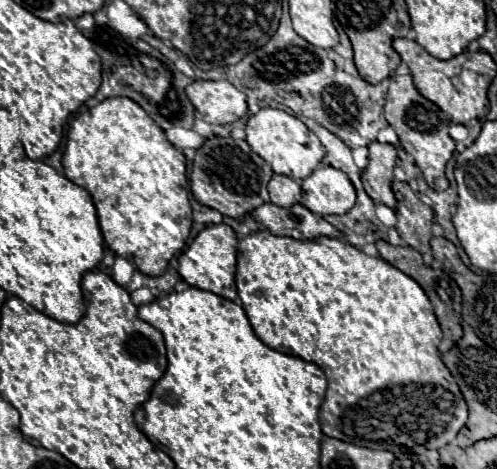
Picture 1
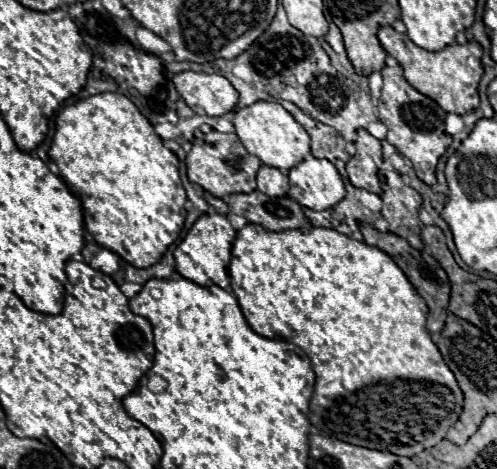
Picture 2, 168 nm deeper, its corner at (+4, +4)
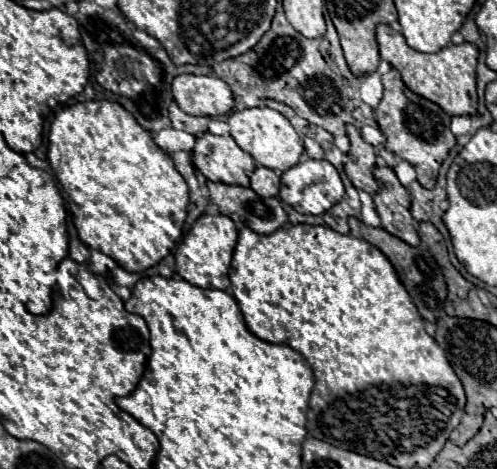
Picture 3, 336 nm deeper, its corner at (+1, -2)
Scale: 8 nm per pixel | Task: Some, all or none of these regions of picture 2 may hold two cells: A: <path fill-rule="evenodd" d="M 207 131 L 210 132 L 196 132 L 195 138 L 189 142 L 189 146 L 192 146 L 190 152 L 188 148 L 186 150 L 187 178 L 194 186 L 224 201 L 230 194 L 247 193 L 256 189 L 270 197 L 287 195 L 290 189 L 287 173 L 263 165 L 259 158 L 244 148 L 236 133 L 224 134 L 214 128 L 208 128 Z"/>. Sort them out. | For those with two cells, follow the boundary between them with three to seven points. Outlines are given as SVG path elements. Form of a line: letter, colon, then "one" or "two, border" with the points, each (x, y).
A: two, border (263, 165), (255, 173), (257, 188)

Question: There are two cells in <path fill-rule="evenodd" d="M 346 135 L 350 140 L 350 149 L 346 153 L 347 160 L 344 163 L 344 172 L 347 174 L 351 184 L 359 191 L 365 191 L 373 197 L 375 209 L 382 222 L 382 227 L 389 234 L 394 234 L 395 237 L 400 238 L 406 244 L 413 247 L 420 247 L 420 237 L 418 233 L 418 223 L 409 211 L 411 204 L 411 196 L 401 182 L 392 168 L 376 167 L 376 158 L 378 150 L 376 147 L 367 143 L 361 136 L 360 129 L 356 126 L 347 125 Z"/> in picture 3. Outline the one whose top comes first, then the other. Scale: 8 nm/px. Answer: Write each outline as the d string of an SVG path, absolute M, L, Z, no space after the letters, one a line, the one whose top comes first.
M347 125L346 135L350 140L350 149L346 153L344 172L357 190L365 191L373 197L379 191L377 180L373 175L378 150L363 139L360 129L356 126Z
M387 165L375 167L373 175L379 186L373 201L383 229L410 246L420 247L418 223L409 211L412 204L407 188Z

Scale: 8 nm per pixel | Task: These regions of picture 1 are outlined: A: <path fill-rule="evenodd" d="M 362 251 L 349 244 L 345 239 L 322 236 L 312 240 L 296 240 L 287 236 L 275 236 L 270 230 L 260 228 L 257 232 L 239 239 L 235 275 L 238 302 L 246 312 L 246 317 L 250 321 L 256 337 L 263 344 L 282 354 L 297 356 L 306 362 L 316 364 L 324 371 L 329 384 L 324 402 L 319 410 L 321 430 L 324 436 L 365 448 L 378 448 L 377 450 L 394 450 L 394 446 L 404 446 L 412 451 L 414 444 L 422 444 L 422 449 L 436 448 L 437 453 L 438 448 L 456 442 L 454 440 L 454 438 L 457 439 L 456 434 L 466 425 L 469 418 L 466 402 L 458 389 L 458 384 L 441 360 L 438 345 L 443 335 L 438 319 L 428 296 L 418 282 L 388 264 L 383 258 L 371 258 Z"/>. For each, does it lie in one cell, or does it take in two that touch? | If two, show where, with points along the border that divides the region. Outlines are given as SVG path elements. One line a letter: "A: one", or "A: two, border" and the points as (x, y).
A: one

